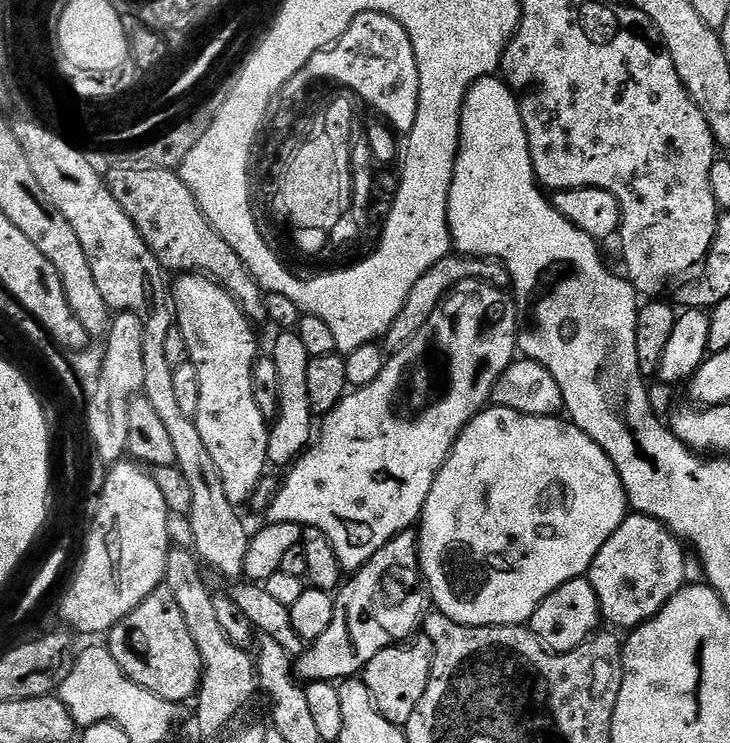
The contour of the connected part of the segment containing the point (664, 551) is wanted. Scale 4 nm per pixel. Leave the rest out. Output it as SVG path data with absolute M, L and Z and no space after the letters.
M632 512L627 516L622 526L618 526L618 530L614 530L614 534L606 538L606 546L598 550L586 573L586 579L594 586L594 594L600 603L601 617L607 623L609 620L613 629L631 630L657 616L666 606L666 602L670 602L670 598L674 598L674 594L678 594L680 589L685 587L686 557L683 547L685 548L685 545L680 537L675 536L666 525L652 516L644 516L641 512Z

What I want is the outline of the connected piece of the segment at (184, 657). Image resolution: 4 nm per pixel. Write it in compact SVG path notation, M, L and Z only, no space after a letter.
M167 586L156 588L150 598L130 613L122 622L113 626L106 636L106 647L114 658L114 662L126 674L126 678L133 680L138 686L158 694L158 698L169 700L177 706L183 705L183 700L191 701L200 691L200 683L204 677L202 654L198 654L198 646L186 626L186 618L182 616L182 609L178 606L178 598Z

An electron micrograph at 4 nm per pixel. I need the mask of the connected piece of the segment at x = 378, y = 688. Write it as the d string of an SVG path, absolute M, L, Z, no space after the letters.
M423 634L413 635L411 638L386 650L382 654L374 654L365 666L362 679L366 690L370 690L372 705L391 724L405 725L410 714L414 714L418 702L422 702L422 694L426 694L426 686L430 682L432 669L432 643Z

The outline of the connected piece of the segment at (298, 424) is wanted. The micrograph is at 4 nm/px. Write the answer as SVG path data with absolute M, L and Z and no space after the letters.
M294 330L281 331L270 349L275 370L278 371L277 415L269 431L267 454L269 463L275 467L289 467L308 447L314 436L314 413L307 393L307 373L311 356Z

